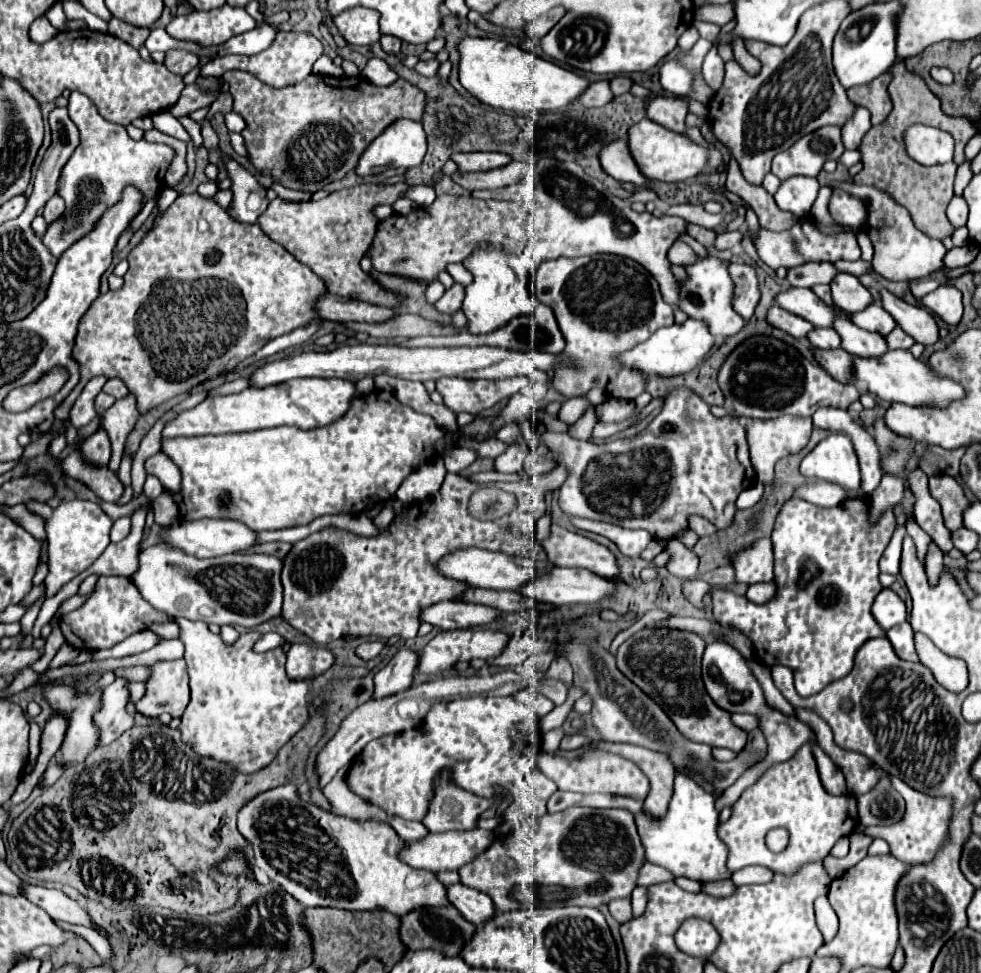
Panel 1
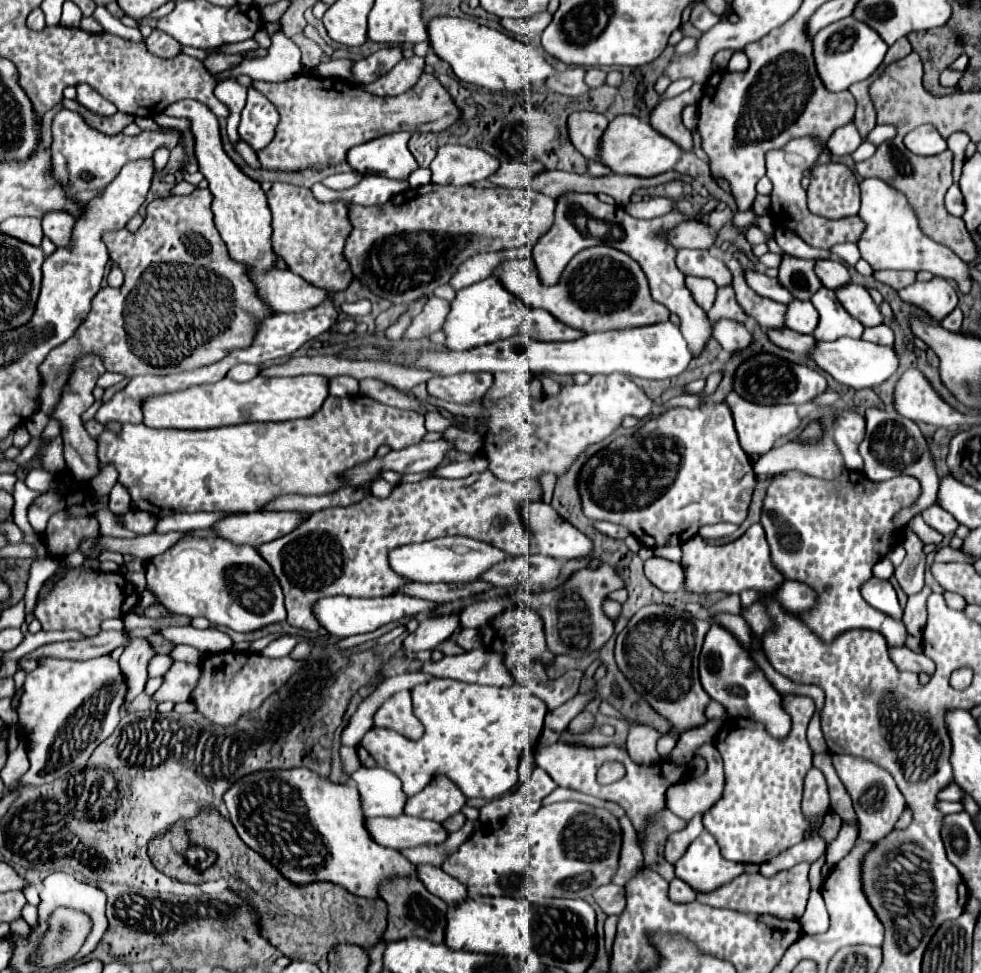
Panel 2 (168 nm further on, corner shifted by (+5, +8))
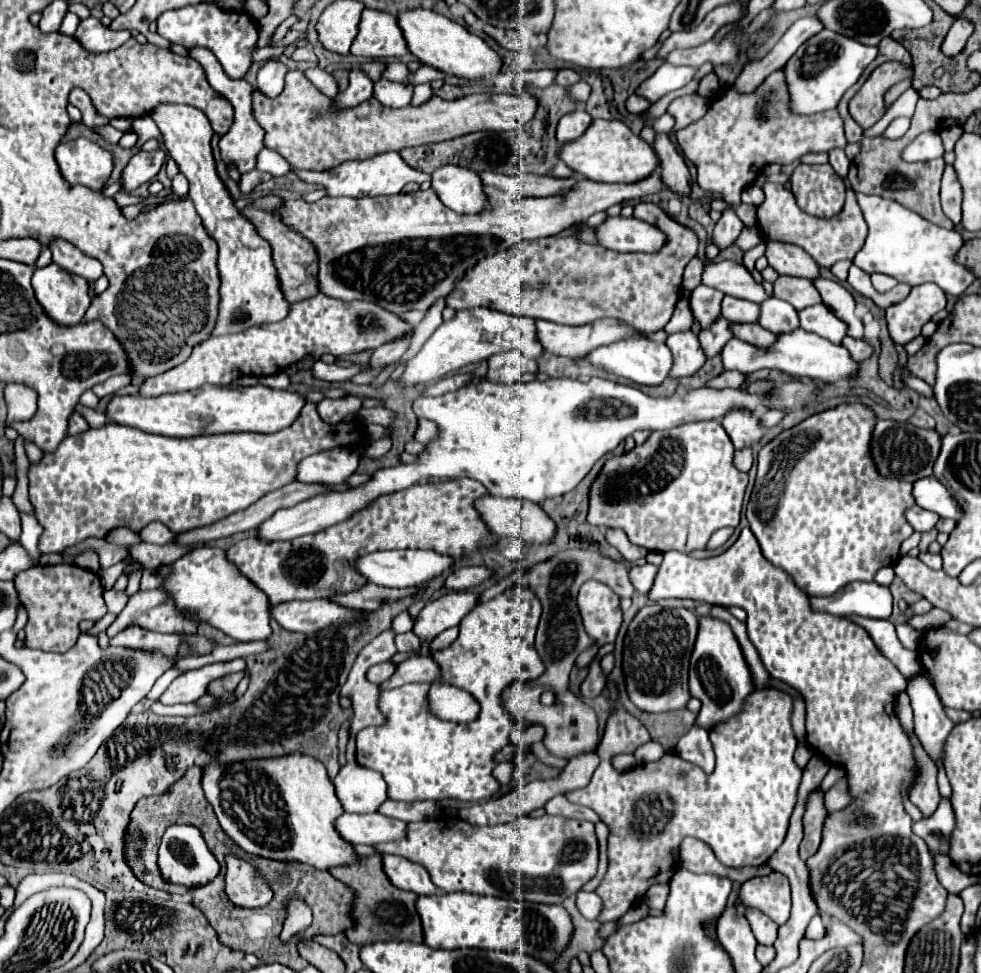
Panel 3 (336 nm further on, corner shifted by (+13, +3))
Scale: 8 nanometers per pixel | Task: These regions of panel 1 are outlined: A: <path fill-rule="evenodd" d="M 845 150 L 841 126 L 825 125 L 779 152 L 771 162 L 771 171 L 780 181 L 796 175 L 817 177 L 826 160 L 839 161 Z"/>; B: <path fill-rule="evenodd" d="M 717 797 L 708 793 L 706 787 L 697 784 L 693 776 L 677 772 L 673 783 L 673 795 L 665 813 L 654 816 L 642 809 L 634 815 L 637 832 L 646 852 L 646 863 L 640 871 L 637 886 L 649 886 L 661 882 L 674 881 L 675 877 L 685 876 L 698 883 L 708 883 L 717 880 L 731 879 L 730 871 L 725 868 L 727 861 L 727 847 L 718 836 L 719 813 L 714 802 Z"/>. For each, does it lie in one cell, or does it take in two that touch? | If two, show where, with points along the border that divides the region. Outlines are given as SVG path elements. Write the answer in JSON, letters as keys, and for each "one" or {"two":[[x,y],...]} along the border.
{"A":"one","B":{"two":[[647,861],[666,867],[675,876]]}}

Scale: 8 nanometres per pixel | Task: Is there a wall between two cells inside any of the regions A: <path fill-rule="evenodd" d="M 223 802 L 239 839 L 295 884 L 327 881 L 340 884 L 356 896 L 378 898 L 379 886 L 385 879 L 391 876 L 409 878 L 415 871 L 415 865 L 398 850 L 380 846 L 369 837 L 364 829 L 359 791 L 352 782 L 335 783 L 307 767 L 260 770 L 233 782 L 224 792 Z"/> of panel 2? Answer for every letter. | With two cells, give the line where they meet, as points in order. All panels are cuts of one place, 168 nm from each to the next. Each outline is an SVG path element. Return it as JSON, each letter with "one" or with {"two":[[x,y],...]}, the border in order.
{"A":"one"}

